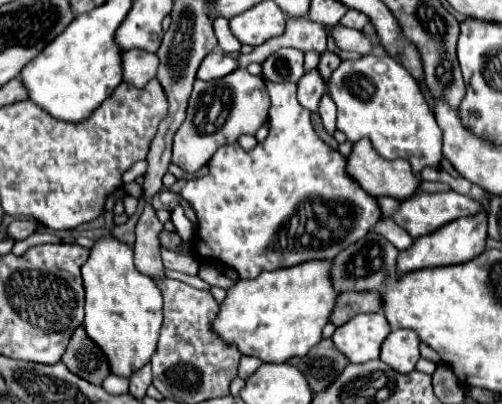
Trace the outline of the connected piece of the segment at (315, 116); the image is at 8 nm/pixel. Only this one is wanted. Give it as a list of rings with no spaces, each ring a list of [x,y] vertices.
[[[311,113],[311,119],[313,119],[313,127],[315,127],[315,131],[317,131],[317,135],[329,145],[329,147],[333,147],[333,149],[337,149],[337,141],[333,139],[333,135],[329,135],[327,131],[325,131],[325,127],[323,127],[323,123],[321,123],[321,117],[319,117],[319,113]]]

